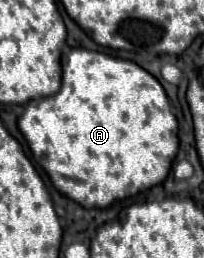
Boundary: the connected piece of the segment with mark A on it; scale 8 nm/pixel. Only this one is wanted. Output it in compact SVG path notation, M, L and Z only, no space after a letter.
M84 48L72 50L62 64L60 92L26 104L18 130L26 138L38 166L46 170L54 188L84 208L110 208L140 190L160 184L178 152L178 122L160 82L138 64Z

